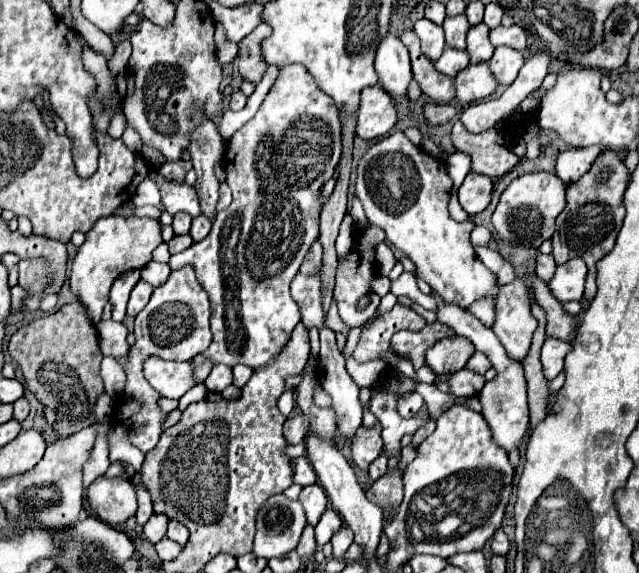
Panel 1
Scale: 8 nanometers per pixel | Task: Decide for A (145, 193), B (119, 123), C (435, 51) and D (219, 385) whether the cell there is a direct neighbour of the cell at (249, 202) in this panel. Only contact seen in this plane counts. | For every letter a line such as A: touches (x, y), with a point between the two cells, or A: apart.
A: apart
B: apart
C: apart
D: touches (224, 364)

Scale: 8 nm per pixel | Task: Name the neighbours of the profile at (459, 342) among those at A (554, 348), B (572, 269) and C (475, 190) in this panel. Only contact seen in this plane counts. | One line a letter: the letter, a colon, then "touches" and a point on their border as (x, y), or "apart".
A: apart
B: apart
C: apart

